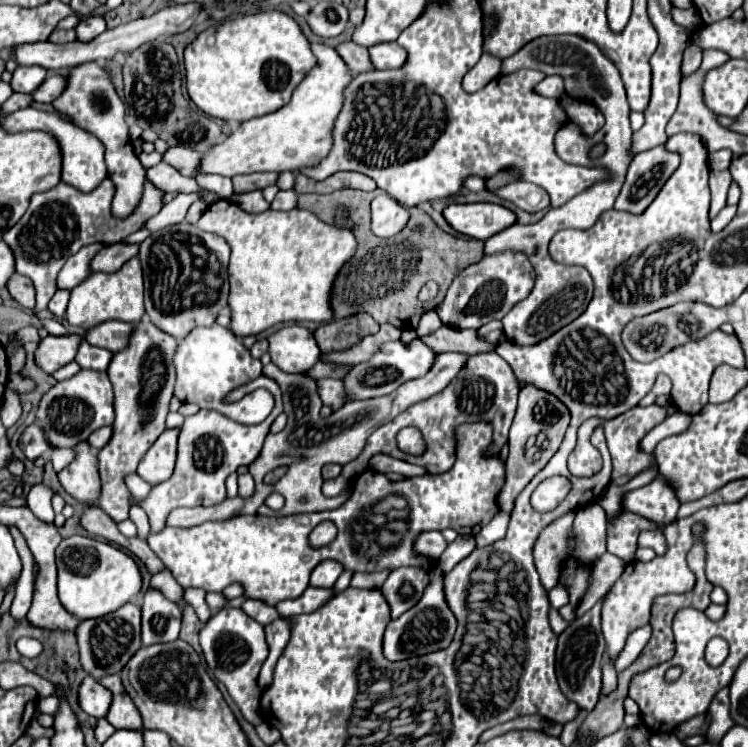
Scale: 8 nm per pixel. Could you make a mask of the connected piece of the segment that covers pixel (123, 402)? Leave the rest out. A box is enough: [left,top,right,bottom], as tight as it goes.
[99,321,177,523]

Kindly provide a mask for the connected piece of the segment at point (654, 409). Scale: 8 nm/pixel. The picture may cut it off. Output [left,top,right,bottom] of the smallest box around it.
[601,405,667,485]

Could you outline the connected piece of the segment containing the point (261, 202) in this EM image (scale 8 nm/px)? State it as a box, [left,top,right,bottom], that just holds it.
[231,189,269,213]

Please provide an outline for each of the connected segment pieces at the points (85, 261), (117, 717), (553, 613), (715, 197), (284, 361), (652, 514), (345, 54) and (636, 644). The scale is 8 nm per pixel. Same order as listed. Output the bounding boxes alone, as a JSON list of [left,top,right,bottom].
[[57,243,103,289],[97,675,143,729],[549,609,567,635],[709,170,732,219],[267,325,319,373],[625,477,679,527],[335,41,373,73],[615,625,651,673]]

